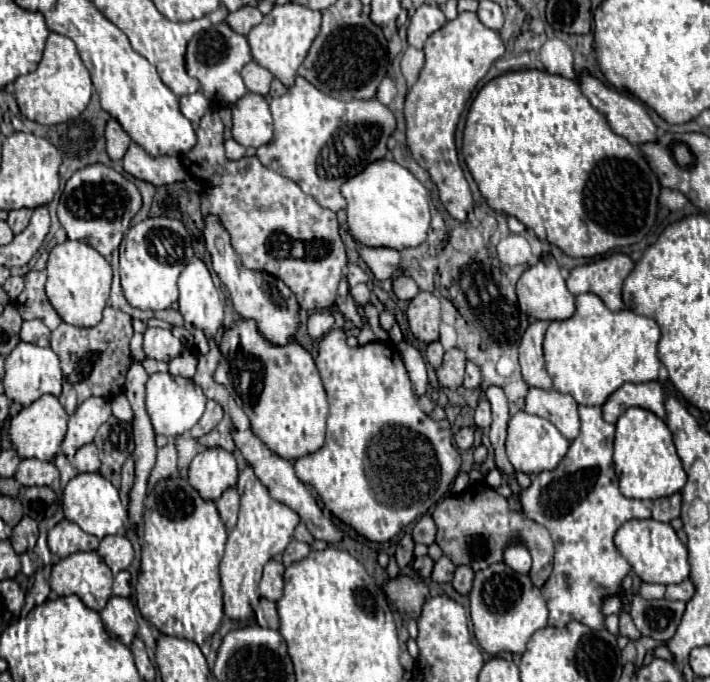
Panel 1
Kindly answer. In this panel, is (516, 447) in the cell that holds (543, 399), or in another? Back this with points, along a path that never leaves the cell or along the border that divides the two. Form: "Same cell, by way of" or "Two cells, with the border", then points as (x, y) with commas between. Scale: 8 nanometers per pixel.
Two cells, with the border (524, 410), (529, 414), (549, 420), (570, 443)

